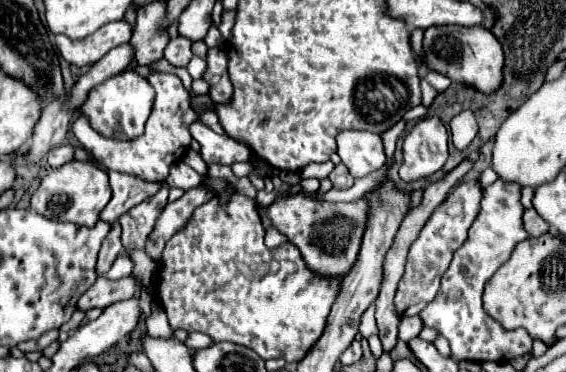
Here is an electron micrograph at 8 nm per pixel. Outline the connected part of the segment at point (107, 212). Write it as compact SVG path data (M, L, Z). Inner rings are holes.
M109 172L111 180L111 190L113 198L111 202L99 212L99 220L103 222L115 222L121 214L125 214L129 208L137 206L145 198L153 196L159 190L159 182L147 182L129 174L119 174L119 172Z

